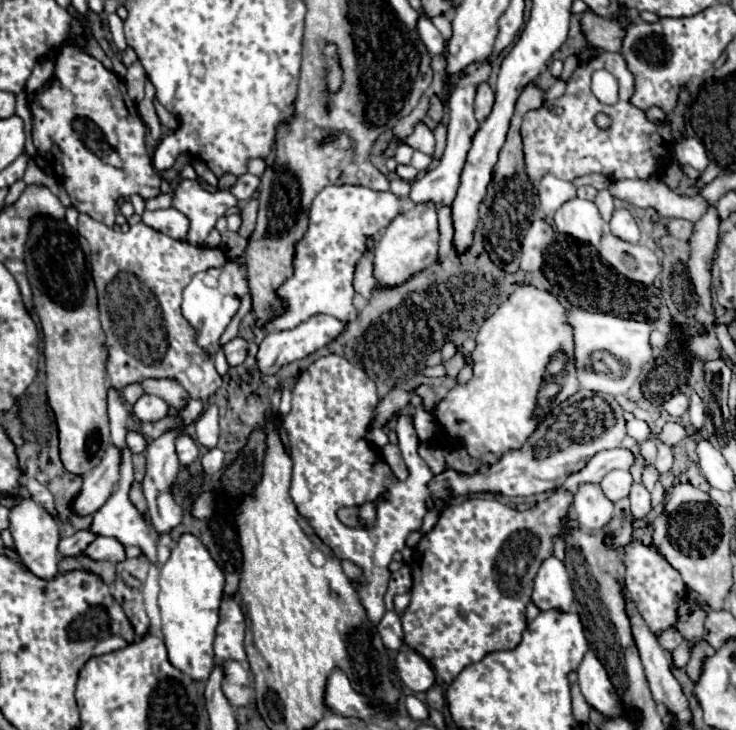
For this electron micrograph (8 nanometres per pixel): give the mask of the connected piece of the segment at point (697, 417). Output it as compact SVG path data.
M692 393L689 400L689 415L693 425L700 431L705 420L704 403L696 393Z

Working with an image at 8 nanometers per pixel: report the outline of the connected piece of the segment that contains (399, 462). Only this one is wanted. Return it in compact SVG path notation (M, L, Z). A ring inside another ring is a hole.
M394 443L384 445L382 451L380 451L380 455L384 455L384 463L388 463L388 467L392 467L392 473L396 475L396 479L406 479L408 469L404 465L404 459L400 455L398 445L394 445Z

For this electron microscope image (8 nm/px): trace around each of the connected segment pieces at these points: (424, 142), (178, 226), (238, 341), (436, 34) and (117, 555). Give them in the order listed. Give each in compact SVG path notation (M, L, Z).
M418 123L416 129L414 129L414 135L408 137L404 143L408 143L412 149L420 149L422 153L428 153L432 155L434 153L434 135L432 131L424 125L424 123Z
M174 207L160 209L160 211L144 211L142 221L146 225L170 235L172 239L184 241L188 235L188 217L180 211L176 211Z
M234 337L226 347L224 347L224 353L226 353L226 359L232 367L244 363L246 355L248 355L248 343L242 339L242 337Z
M420 17L418 23L416 23L416 31L420 35L420 39L424 41L424 45L430 49L432 55L436 53L442 53L444 51L444 37L440 35L440 31L432 25L430 19L426 17Z
M96 537L80 555L90 557L94 561L112 561L112 563L126 559L124 545L112 537Z

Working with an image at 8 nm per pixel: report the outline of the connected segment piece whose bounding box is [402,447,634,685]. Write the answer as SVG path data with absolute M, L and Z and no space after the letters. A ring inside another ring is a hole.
M624 447L600 451L576 475L570 475L546 501L540 501L526 511L512 509L496 499L480 497L468 497L458 505L446 505L436 527L416 545L410 561L414 591L410 591L410 607L402 615L406 645L426 657L446 685L450 685L464 667L478 663L484 655L500 649L514 649L526 629L526 605L530 603L534 575L540 569L540 563L552 555L554 539L562 531L562 523L568 517L578 487L582 483L600 483L608 471L630 469L632 463L634 455Z

